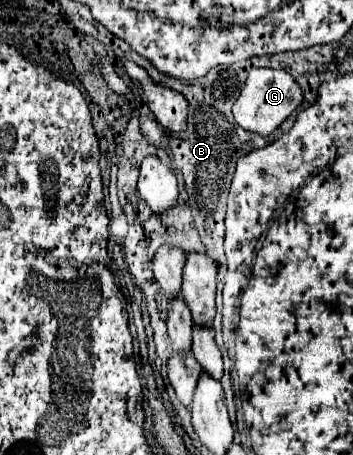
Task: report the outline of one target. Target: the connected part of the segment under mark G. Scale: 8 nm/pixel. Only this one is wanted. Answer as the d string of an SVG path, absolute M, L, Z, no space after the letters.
M250 69L248 79L242 87L242 93L238 101L234 103L234 119L236 123L252 133L260 135L270 135L298 105L302 103L302 91L298 83L286 73L286 71L276 71L276 69Z

